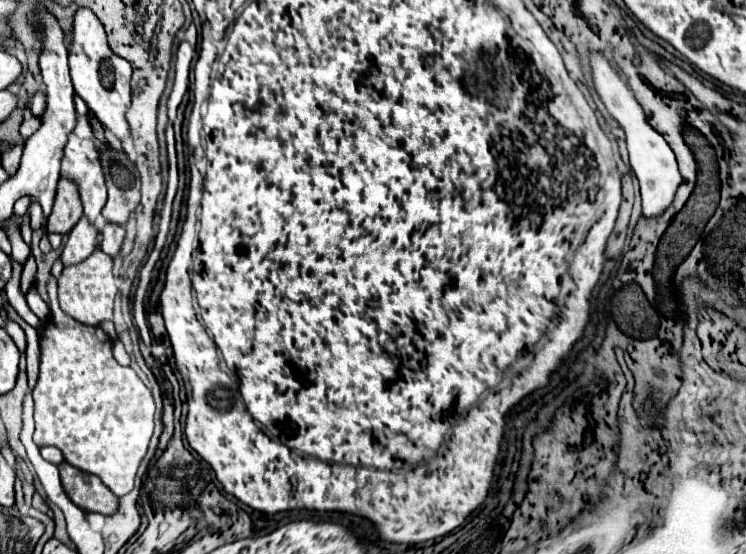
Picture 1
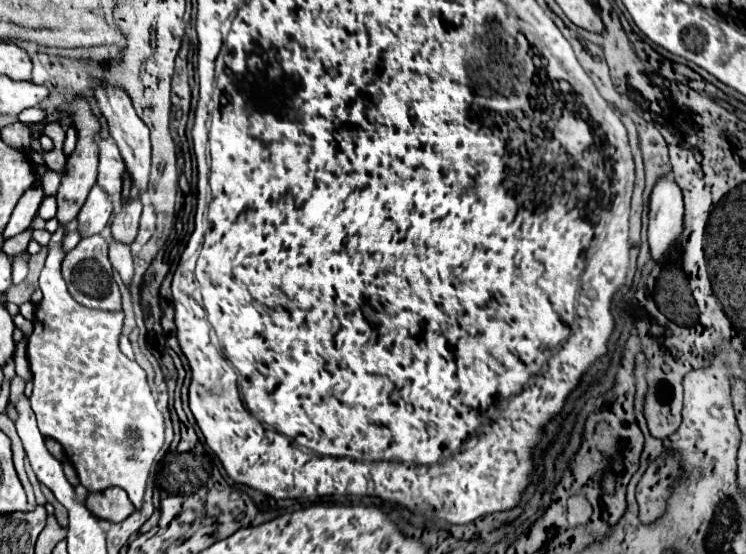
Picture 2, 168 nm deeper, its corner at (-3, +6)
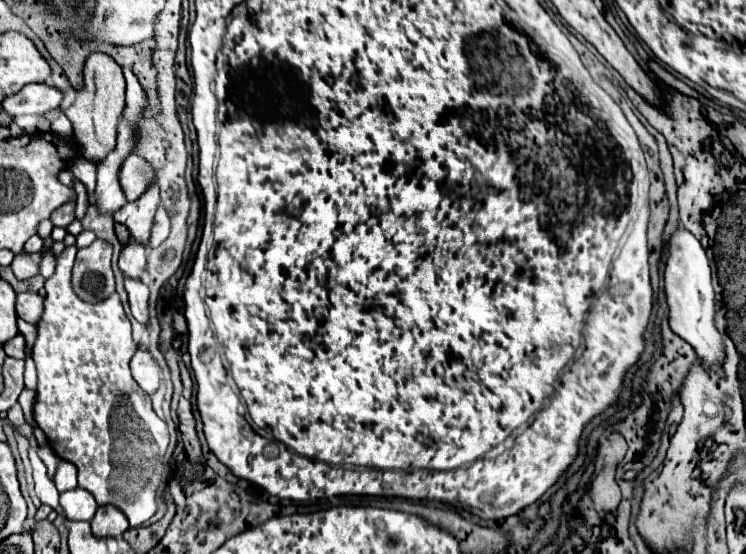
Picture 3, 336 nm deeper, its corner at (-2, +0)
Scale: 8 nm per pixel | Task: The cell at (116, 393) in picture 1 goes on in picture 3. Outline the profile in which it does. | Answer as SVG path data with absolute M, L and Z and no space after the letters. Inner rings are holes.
M65 247L55 255L55 273L45 281L45 311L37 323L37 339L33 345L33 361L37 367L37 401L33 407L33 417L43 429L49 445L53 443L59 459L71 461L79 471L79 487L87 489L97 505L115 505L119 507L131 527L139 527L155 511L155 491L163 477L163 455L169 445L169 431L163 419L151 407L151 397L139 391L139 385L131 379L129 361L137 351L137 345L131 339L131 323L123 311L119 295L101 303L85 303L71 289L71 267L75 261L77 247ZM129 407L133 415L143 423L145 431L137 431L137 425L125 421L129 413L123 409Z

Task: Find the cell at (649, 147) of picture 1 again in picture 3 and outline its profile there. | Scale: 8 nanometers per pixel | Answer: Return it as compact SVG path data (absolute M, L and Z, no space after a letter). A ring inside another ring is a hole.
M681 223L677 225L675 233L671 235L667 243L667 261L665 261L663 275L665 275L665 295L667 295L667 305L669 305L671 329L679 337L683 337L687 343L691 343L691 347L695 347L697 355L703 359L707 369L713 363L723 363L725 361L723 337L713 323L717 301L711 287L711 265L701 243Z

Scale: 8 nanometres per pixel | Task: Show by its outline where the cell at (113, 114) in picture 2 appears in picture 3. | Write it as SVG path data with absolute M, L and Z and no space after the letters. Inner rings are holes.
M151 183L151 187L147 187L147 191L143 191L143 195L137 201L123 205L123 209L113 215L113 219L117 223L127 225L135 241L147 245L149 229L151 229L157 205L159 205L159 187Z

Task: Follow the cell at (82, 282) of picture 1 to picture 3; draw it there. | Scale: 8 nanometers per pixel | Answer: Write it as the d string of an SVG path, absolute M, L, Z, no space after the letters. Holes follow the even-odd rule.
M95 239L89 247L77 251L71 283L83 301L99 303L115 293L111 253L111 245L101 239Z

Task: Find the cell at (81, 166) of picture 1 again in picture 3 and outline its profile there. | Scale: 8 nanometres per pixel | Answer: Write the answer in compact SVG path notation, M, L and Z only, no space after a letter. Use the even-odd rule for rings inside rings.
M131 153L127 159L123 159L123 167L119 167L119 183L127 201L135 201L153 181L155 171L143 157Z

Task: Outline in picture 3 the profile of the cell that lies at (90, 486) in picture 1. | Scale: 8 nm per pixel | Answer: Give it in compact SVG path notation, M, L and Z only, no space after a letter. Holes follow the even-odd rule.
M105 505L99 507L95 517L91 519L91 529L97 537L115 537L123 535L129 529L129 523L123 511L119 511L115 505Z

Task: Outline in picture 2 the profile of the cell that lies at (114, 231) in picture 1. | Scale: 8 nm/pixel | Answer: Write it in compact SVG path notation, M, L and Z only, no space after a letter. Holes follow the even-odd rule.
M112 241L112 243L110 243L110 263L112 263L112 267L120 273L124 285L130 287L130 281L132 281L132 277L134 277L134 263L132 263L130 247L126 247L126 245L116 245L116 243Z

